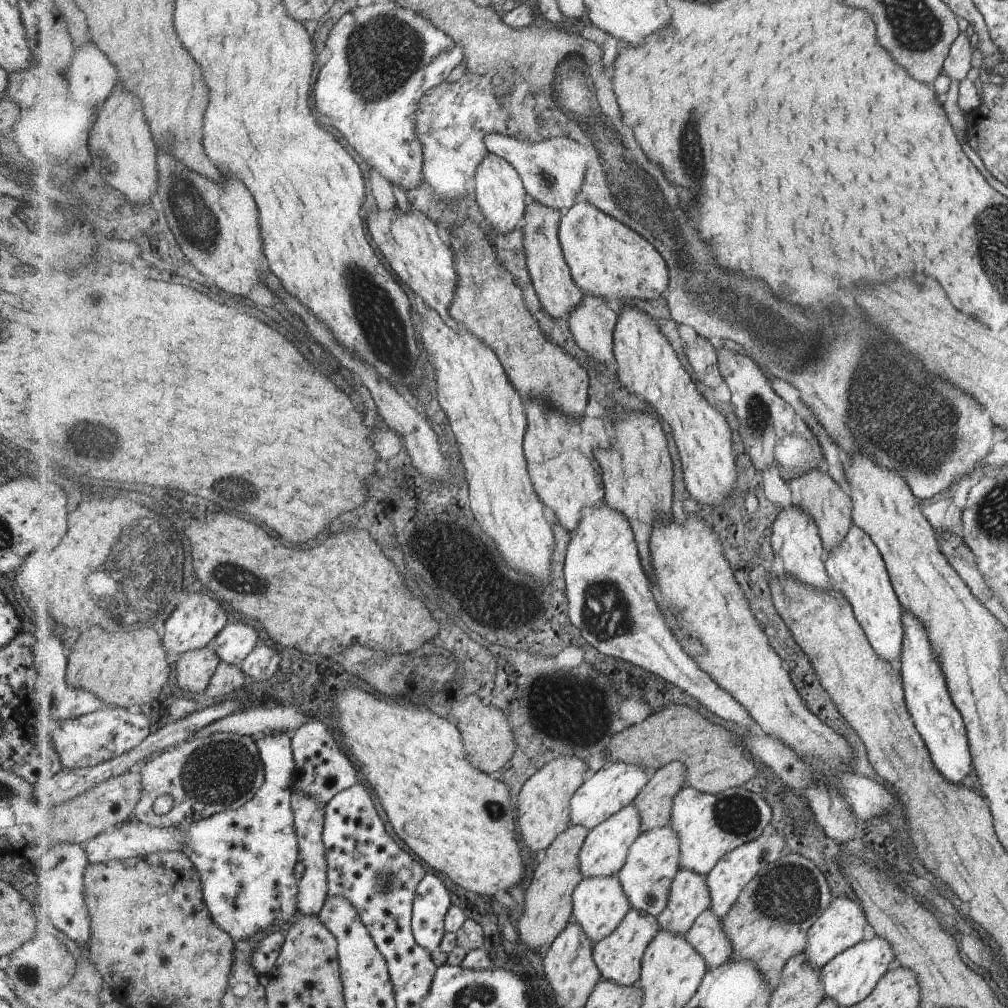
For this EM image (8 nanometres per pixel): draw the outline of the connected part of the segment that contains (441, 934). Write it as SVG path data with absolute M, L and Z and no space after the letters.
M427 873L414 898L414 935L416 941L431 952L442 945L446 936L446 916L453 906L449 892L435 874Z

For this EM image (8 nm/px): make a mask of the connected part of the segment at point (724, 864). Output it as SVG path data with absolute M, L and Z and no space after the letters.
M770 831L769 835L761 835L757 840L740 846L737 850L733 850L726 854L717 866L707 875L711 886L711 896L713 896L712 910L721 919L725 919L728 914L735 908L739 899L742 897L743 890L747 885L758 876L759 872L769 866L771 862L778 861L784 852L785 840L783 836L779 836L777 832Z

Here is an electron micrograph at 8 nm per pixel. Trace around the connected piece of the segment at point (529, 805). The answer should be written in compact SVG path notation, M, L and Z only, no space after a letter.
M557 758L555 762L547 764L525 786L523 792L517 796L518 832L522 842L526 844L530 852L543 855L560 834L563 834L572 822L571 800L579 788L585 784L590 775L586 760L579 758Z

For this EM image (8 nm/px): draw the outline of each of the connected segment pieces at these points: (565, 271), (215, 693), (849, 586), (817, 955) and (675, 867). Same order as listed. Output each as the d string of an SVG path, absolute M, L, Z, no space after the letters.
M532 199L527 202L526 210L527 212L533 210L532 214L527 215L525 222L523 246L534 290L549 315L556 321L560 321L562 318L567 319L571 310L583 302L583 292L572 277L559 238L562 211Z
M223 660L212 676L206 695L209 698L223 698L223 696L233 694L241 686L245 686L248 681L242 666L235 666L235 664L229 664Z
M854 525L847 538L843 540L843 544L831 550L826 555L825 561L833 584L851 602L875 652L892 665L898 665L905 627L902 625L900 602L897 602L898 598L895 598L896 594L891 590L889 572L886 570L879 547L866 531Z
M838 896L821 914L821 918L811 926L810 941L806 948L807 958L811 960L811 966L822 969L833 958L859 944L870 934L867 912L863 908L863 904L856 899Z
M673 826L646 831L631 846L626 865L618 872L632 908L658 917L670 901L671 885L681 869L682 839Z

